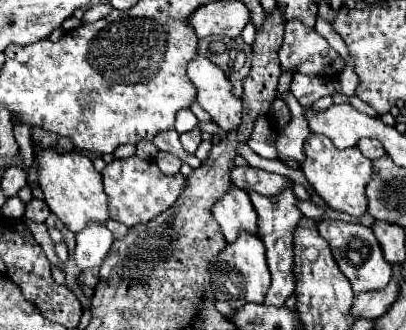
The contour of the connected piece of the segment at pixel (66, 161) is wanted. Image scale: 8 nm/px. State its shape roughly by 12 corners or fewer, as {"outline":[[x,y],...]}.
{"outline":[[35,151],[47,207],[77,233],[109,219],[89,157]]}

